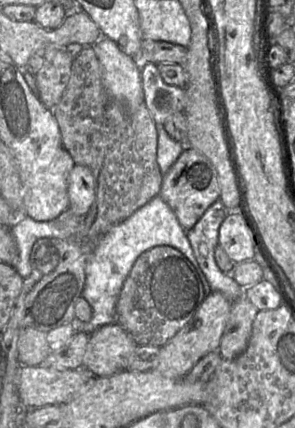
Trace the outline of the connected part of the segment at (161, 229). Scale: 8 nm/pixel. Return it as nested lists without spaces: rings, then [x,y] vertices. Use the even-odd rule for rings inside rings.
[[[157,195],[130,217],[112,227],[96,244],[87,263],[86,280],[81,294],[91,305],[92,317],[87,322],[75,317],[71,324],[76,333],[91,334],[101,326],[116,322],[116,304],[124,281],[137,258],[156,246],[171,246],[180,251],[195,267],[203,284],[205,297],[212,292],[208,280],[194,256],[186,231],[181,227],[169,206]]]

